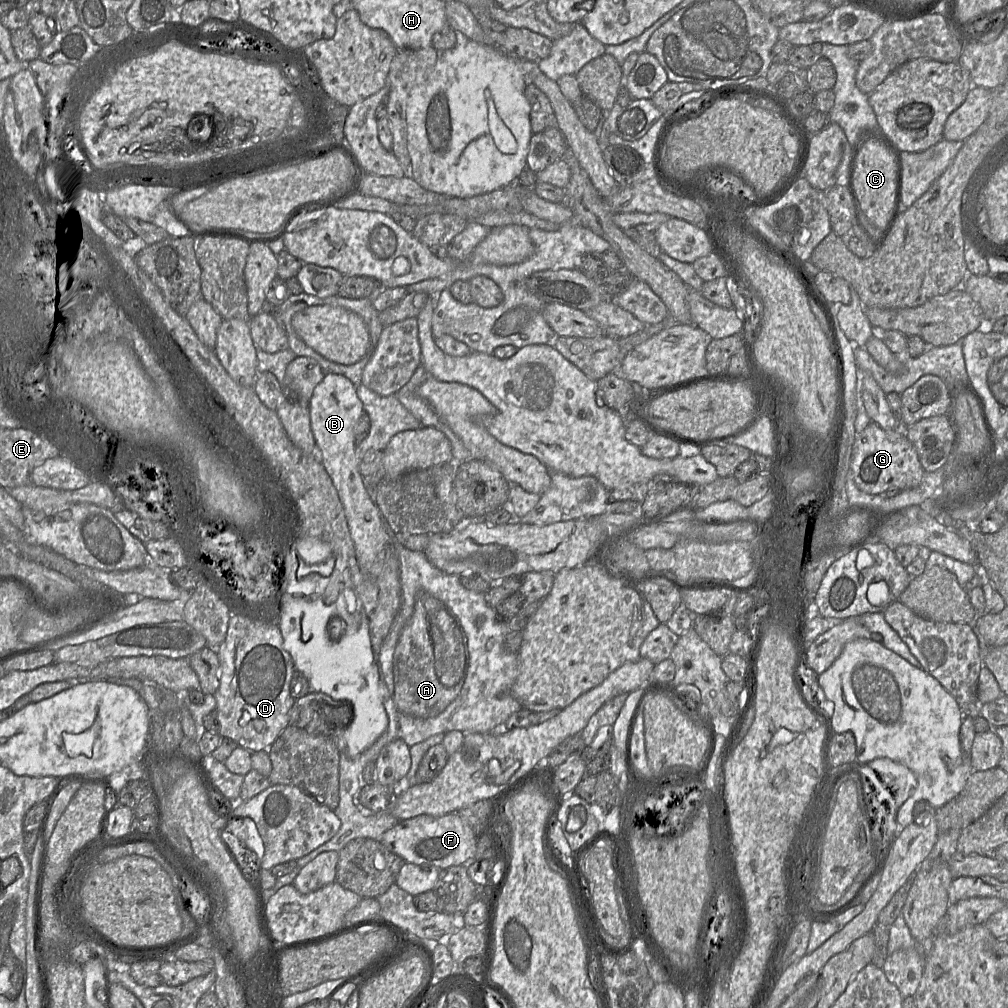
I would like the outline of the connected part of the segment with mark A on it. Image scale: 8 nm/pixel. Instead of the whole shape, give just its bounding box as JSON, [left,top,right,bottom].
[393,594,469,718]

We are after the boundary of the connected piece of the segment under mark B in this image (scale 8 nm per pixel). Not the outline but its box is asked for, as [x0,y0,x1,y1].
[308,374,433,571]

